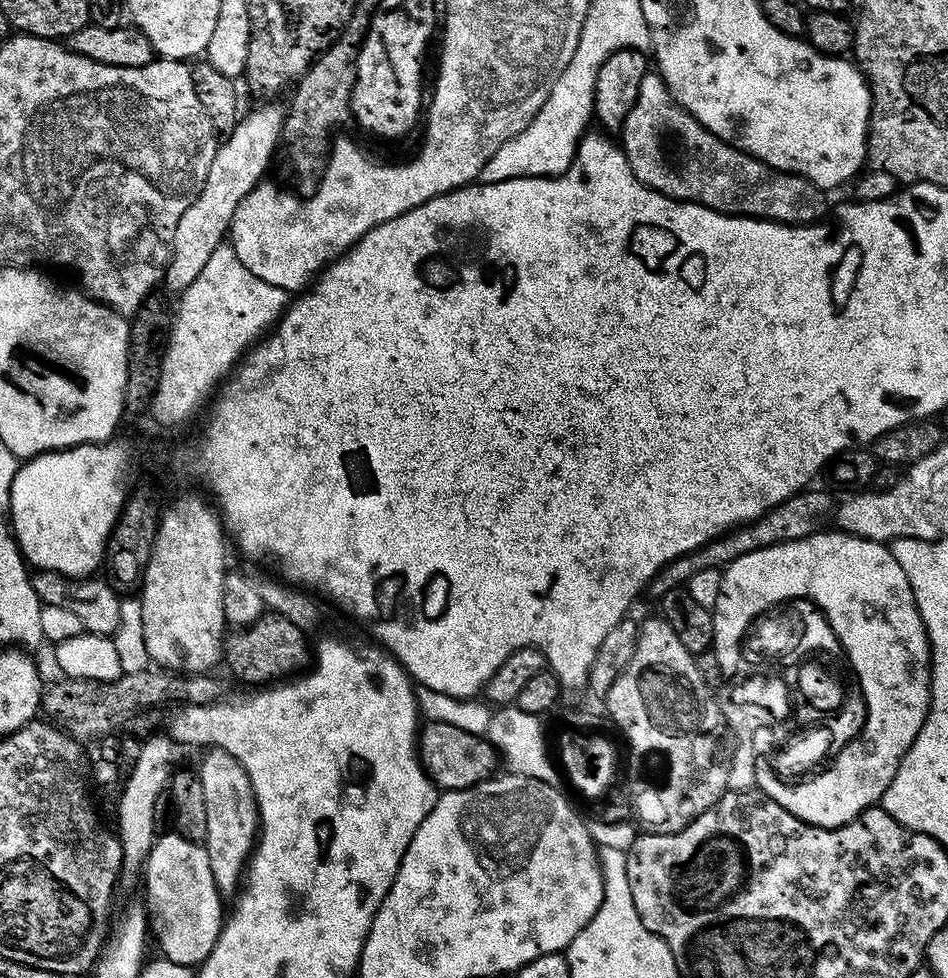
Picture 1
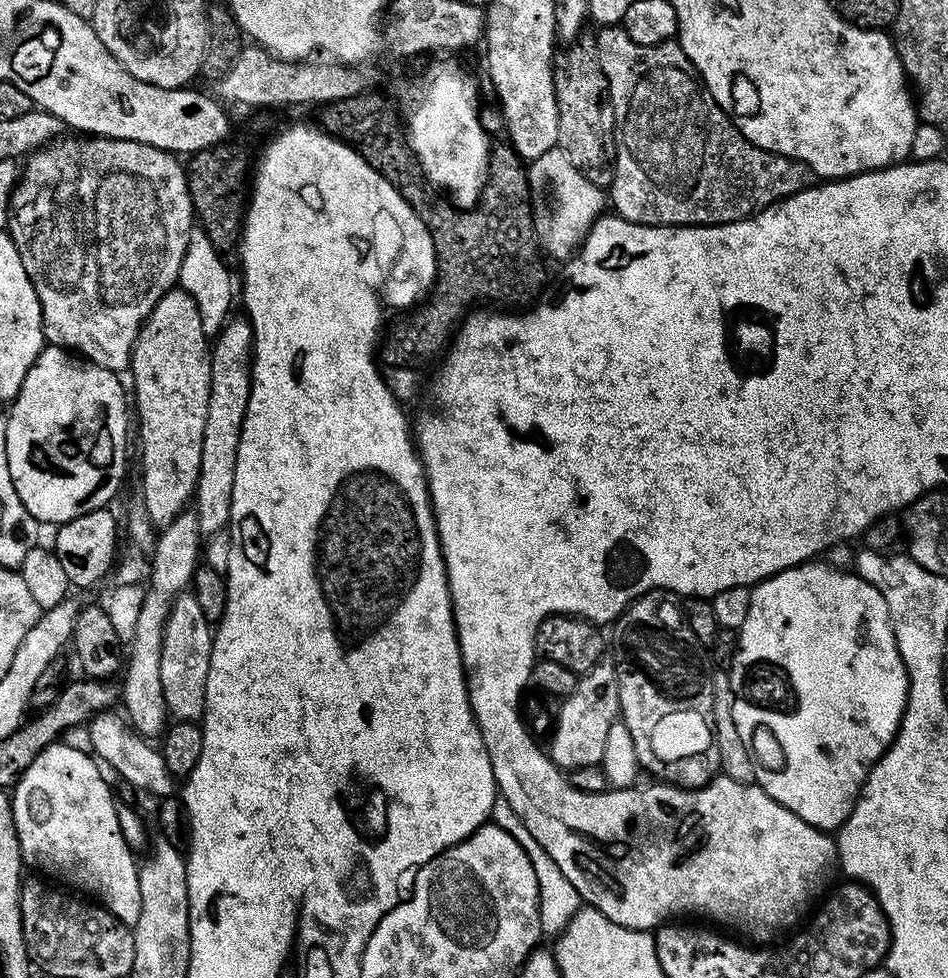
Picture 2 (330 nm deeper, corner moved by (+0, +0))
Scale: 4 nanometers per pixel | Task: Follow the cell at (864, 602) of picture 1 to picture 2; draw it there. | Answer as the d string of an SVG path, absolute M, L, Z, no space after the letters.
M805 562L787 568L752 588L750 611L738 629L734 655L730 668L744 668L744 664L752 664L760 656L780 660L792 672L796 688L800 688L800 712L787 718L772 716L772 720L764 720L764 724L772 724L776 740L784 744L788 763L757 767L755 783L810 826L839 829L852 812L868 772L880 761L900 729L910 695L908 668L898 650L886 598L855 571L831 568L826 562Z

